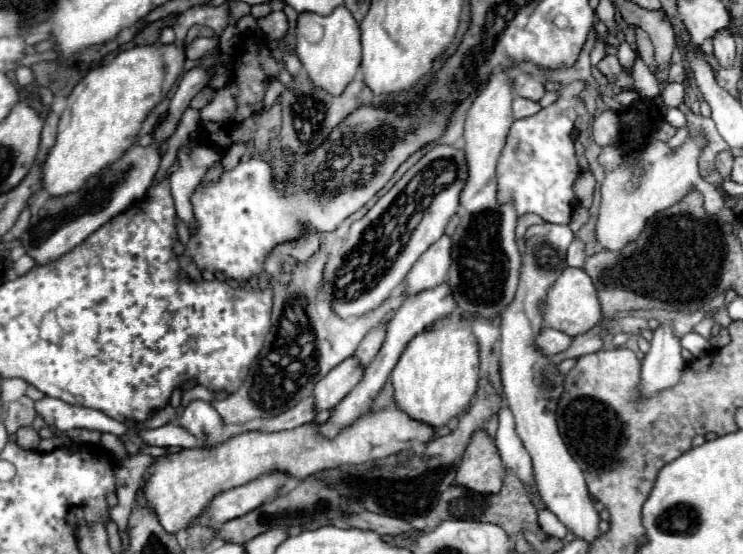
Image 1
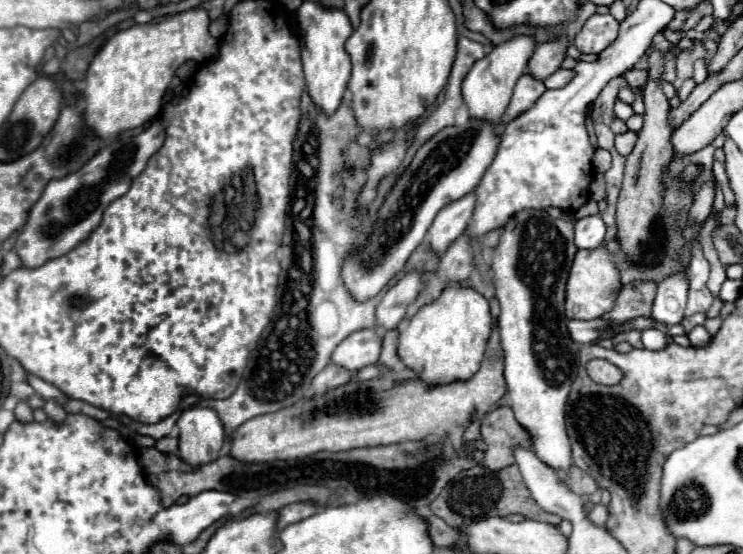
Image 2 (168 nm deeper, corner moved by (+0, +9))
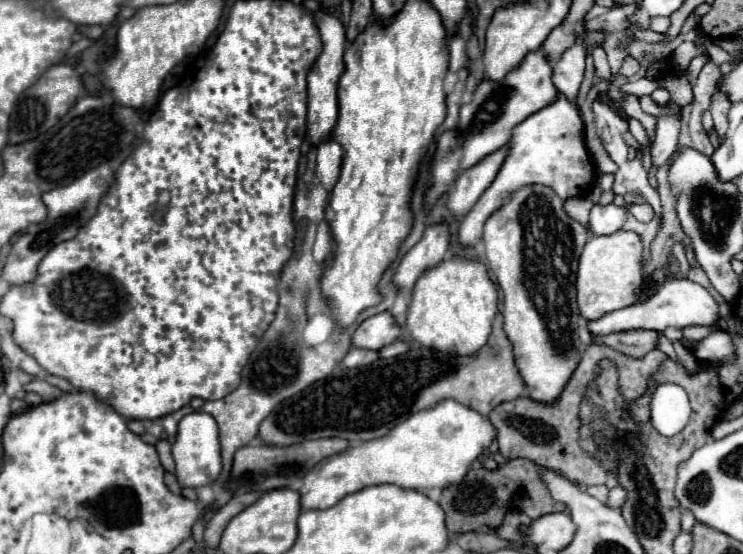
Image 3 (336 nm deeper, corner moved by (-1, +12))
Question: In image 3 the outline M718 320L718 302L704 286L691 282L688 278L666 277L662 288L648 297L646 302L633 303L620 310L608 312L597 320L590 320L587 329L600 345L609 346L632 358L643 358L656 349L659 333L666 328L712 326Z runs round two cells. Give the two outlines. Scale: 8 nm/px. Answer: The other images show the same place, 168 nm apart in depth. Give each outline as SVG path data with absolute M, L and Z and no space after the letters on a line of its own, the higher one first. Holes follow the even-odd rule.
M666 277L662 288L648 297L646 302L633 303L620 310L608 312L606 316L600 316L597 320L590 320L587 329L592 336L608 336L615 332L637 329L655 330L661 333L670 326L677 329L689 326L712 326L718 320L718 302L704 286L691 282L688 278Z
M637 329L626 332L615 332L608 336L594 335L595 342L609 346L632 358L643 358L648 352L656 349L659 333L655 330Z

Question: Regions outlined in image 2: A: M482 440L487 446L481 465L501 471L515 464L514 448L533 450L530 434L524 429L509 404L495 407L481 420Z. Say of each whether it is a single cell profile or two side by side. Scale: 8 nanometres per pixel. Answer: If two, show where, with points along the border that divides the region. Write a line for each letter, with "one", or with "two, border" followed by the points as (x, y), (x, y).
A: one

